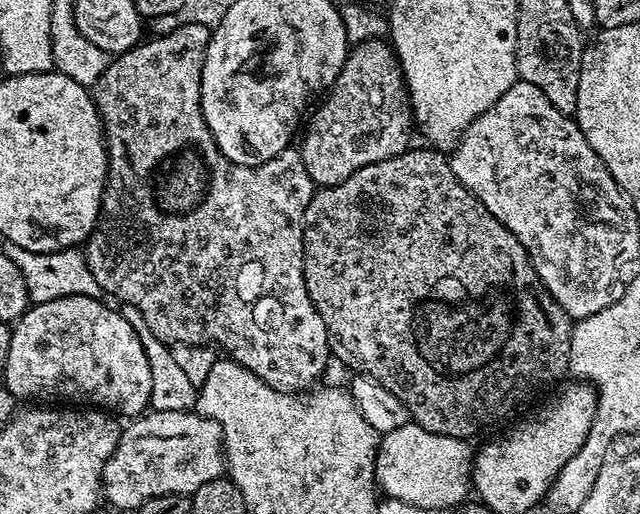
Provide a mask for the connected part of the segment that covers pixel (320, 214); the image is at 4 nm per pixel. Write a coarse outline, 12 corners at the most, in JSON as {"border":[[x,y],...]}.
{"border":[[440,150],[314,190],[329,350],[469,441],[574,320]]}

